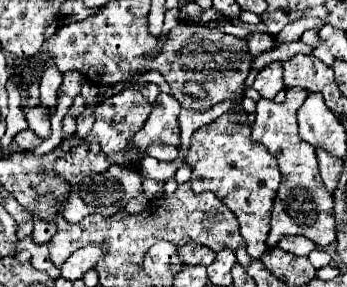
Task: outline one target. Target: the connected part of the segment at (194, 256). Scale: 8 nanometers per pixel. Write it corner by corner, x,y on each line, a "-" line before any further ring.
183,245
179,247
179,257
187,265
211,265
215,259
215,253
207,247
195,247
195,245

